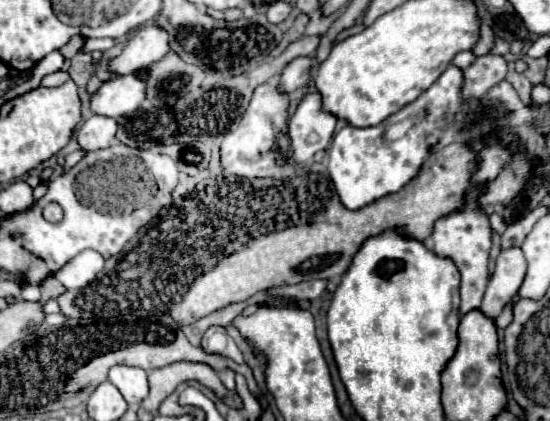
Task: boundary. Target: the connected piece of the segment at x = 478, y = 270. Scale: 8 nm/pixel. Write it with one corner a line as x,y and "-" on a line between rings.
476,191
468,193
466,207
462,211
456,211
454,215
448,215
446,219
438,219
438,223
434,225
434,233
432,233
432,241
430,241
432,251
438,257
450,259
458,267
460,277
462,277
460,315
480,309
480,305
482,305
482,297
484,297
486,283
488,283
488,251
492,245
490,239
492,239
492,231
488,227
488,217
482,215
478,209

